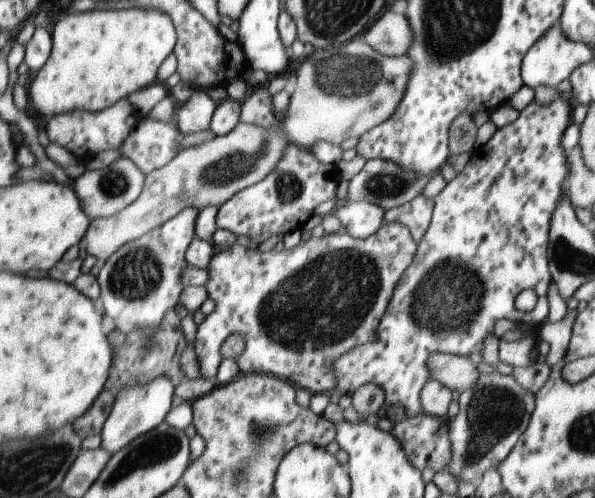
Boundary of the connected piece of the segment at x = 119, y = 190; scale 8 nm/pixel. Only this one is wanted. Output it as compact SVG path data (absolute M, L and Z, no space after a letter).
M121 156L105 168L87 170L81 178L73 182L77 196L81 198L85 212L91 220L116 215L133 204L145 188L145 173L129 157Z

